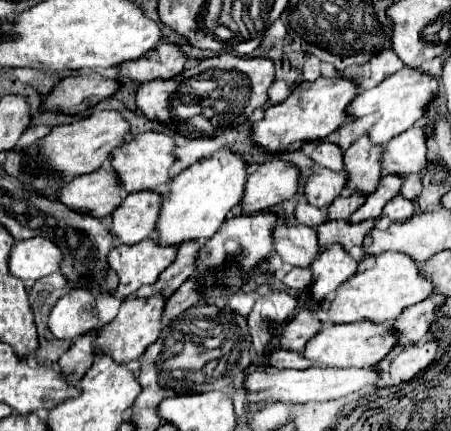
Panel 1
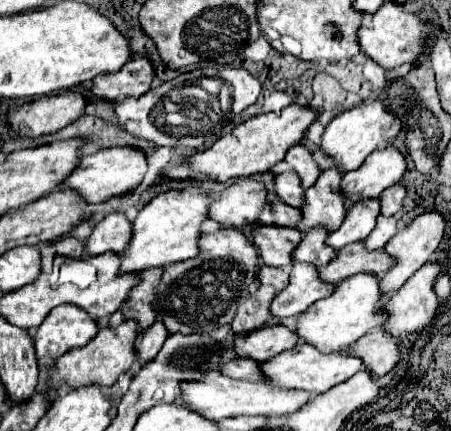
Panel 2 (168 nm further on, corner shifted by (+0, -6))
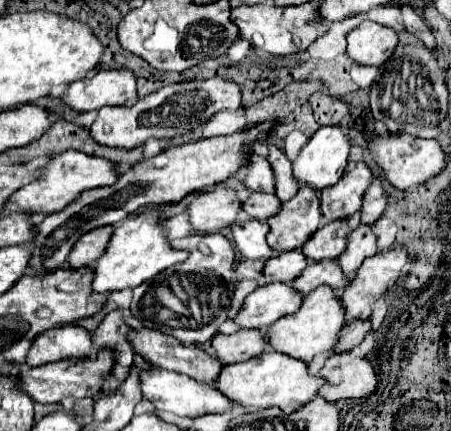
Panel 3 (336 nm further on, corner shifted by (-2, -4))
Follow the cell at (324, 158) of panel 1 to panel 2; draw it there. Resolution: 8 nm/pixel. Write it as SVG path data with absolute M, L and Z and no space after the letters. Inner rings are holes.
M293 145L293 147L289 147L289 153L285 155L285 161L295 169L295 173L299 175L299 179L301 179L301 187L311 187L315 181L317 181L317 177L319 177L319 169L317 169L317 165L315 165L315 161L313 161L313 155L305 149L305 147L301 147L301 145Z

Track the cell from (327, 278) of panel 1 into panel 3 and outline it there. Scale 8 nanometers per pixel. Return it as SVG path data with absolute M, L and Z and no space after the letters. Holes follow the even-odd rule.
M273 281L259 287L247 297L235 323L247 329L263 329L273 325L273 321L277 321L279 317L295 313L301 303L303 295L295 293L291 283Z

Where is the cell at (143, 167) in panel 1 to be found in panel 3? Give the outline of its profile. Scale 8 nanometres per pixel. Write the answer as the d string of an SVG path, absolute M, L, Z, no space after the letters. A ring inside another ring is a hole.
M65 151L61 155L55 155L41 171L39 177L19 189L15 197L7 203L5 213L9 211L31 211L31 213L55 213L65 209L71 201L81 197L83 191L93 189L93 187L103 187L103 185L113 185L119 179L119 171L115 169L117 165L111 159L105 157L95 157L79 151Z

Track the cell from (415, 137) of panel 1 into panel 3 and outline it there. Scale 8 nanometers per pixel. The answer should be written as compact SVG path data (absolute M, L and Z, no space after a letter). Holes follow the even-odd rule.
M349 163L339 183L321 191L321 211L325 221L351 217L361 209L361 199L369 185L375 181L375 173L367 163Z

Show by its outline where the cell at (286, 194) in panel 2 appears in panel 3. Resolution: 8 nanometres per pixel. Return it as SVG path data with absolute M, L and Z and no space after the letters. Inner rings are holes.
M259 143L257 151L251 155L251 161L247 165L245 185L259 193L275 193L275 171L271 163L267 161L267 143Z

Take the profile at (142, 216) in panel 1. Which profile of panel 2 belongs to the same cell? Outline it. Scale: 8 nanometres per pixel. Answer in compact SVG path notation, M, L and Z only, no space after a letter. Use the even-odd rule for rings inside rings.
M119 211L109 213L105 219L101 219L95 227L91 237L85 243L87 255L95 257L101 253L121 253L125 251L129 239L131 239L131 223L127 217Z

